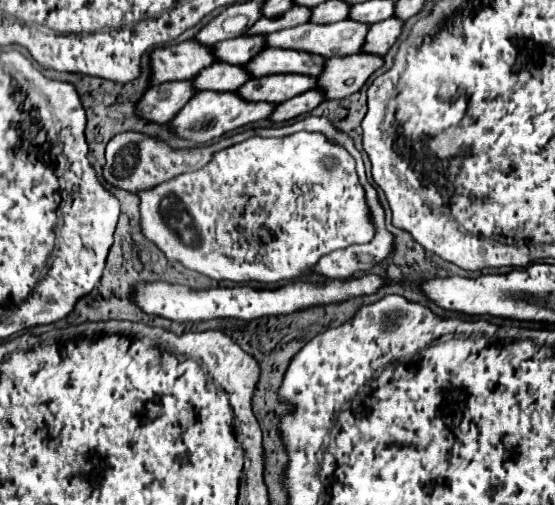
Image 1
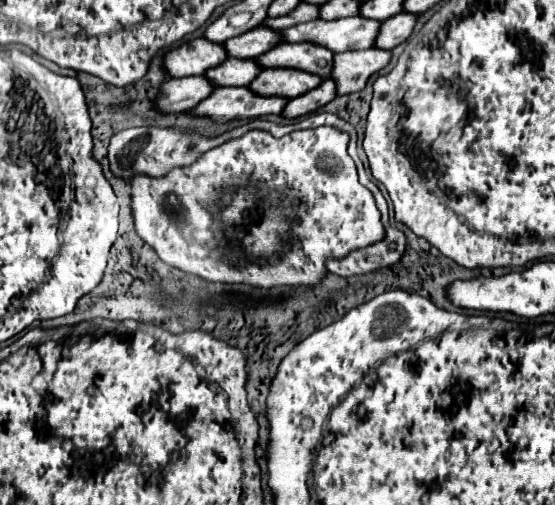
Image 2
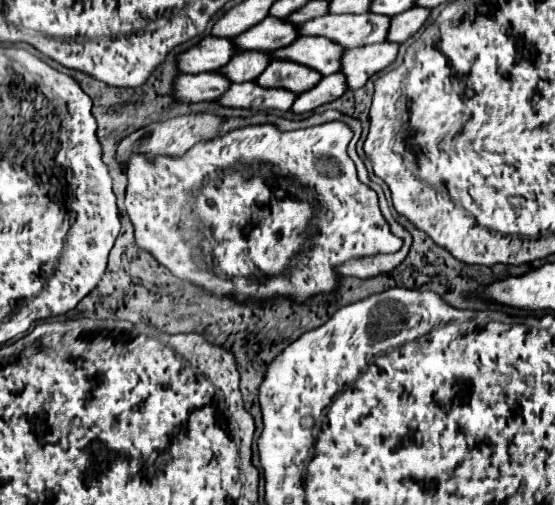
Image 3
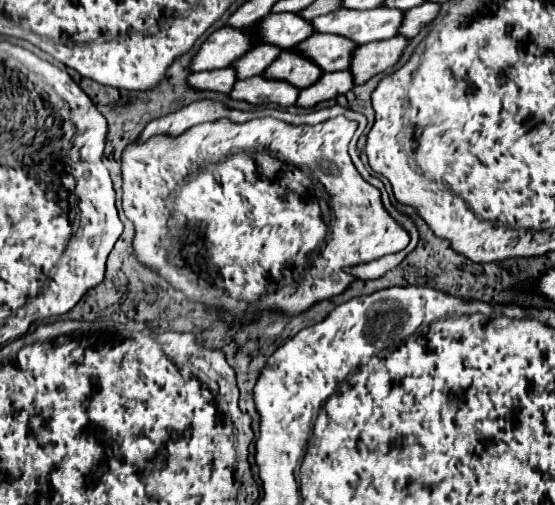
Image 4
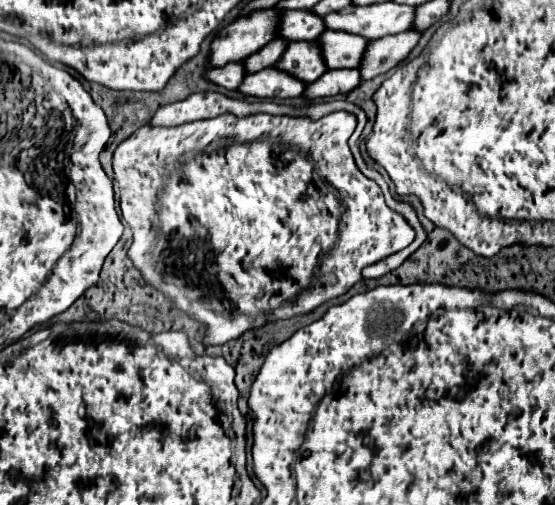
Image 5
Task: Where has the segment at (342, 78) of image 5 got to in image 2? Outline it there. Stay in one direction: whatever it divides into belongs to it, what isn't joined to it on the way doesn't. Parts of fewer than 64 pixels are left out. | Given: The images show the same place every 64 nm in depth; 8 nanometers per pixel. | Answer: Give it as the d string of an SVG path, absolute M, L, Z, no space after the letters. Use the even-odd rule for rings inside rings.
M326 78L320 86L316 86L314 90L292 98L286 108L284 108L284 116L286 118L298 118L298 116L306 116L310 112L316 112L320 106L332 102L338 96L336 92L336 82L332 78Z

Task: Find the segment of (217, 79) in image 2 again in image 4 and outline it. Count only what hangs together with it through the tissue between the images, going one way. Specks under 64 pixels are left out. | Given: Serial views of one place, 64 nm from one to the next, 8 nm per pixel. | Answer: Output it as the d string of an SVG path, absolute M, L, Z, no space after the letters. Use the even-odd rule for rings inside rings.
M260 44L260 46L254 46L252 52L242 56L240 60L236 60L232 66L236 68L236 74L238 74L240 80L250 78L250 76L258 76L276 60L276 56L280 52L282 52L280 48L272 48L268 44Z

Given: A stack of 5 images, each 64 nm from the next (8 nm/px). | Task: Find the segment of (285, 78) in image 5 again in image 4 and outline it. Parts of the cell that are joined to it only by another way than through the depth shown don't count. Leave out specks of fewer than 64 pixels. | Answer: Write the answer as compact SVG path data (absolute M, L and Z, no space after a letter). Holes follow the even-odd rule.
M260 74L248 80L238 80L230 96L250 104L280 104L286 108L296 102L298 92L300 88L292 88L292 84L286 84L286 80L266 80Z

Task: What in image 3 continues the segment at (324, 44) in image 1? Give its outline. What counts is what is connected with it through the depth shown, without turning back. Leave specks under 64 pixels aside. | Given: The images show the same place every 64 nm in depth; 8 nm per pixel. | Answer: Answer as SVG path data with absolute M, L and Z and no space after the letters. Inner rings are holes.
M372 12L364 14L326 14L312 18L300 26L300 36L326 36L344 48L366 46L384 42L388 36L390 16L378 16Z

